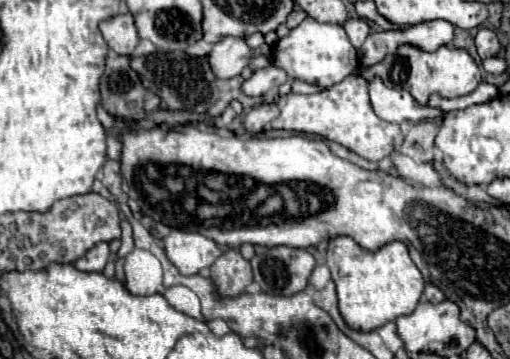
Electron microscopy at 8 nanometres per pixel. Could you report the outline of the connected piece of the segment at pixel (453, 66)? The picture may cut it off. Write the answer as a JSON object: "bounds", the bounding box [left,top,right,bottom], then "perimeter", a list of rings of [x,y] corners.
{"bounds":[362,46,482,104],"perimeter":[[[400,46],[394,58],[386,56],[384,62],[362,70],[362,78],[366,78],[368,82],[374,80],[374,76],[380,78],[388,88],[410,90],[410,94],[422,104],[428,102],[430,94],[440,94],[442,98],[466,96],[474,92],[476,86],[482,82],[482,72],[476,60],[470,56],[470,52],[464,48],[454,48],[454,46],[442,46],[432,54],[422,52],[414,46]]]}

